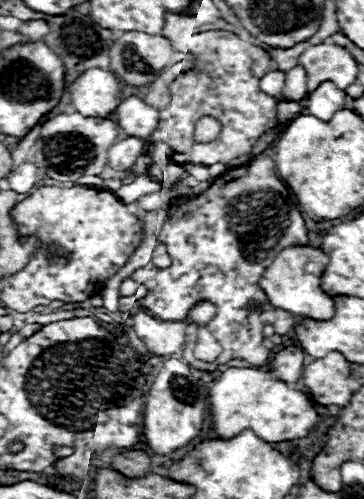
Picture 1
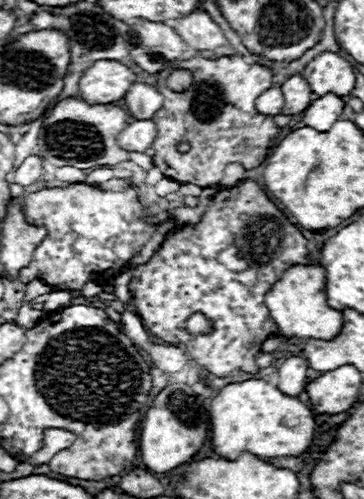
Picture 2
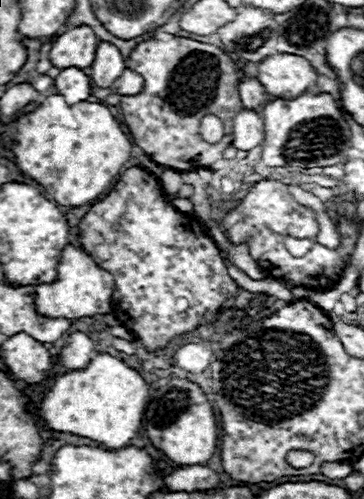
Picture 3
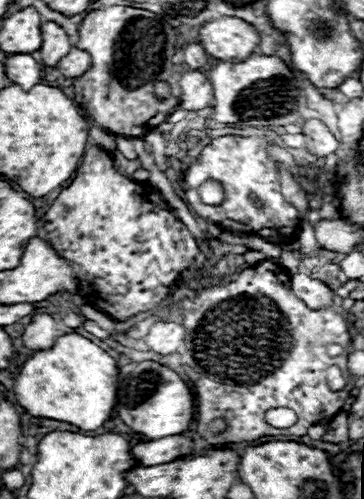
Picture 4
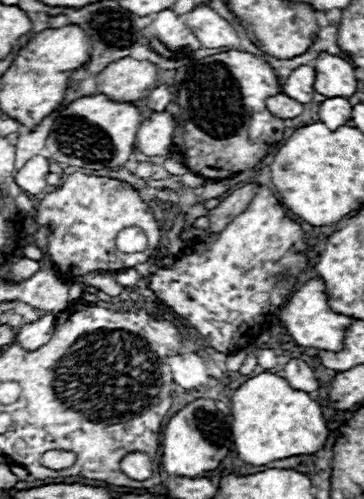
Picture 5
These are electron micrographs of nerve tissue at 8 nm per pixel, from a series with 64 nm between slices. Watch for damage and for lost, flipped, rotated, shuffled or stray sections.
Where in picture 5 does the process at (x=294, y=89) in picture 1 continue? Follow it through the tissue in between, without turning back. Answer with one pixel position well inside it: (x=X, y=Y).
(x=298, y=87)

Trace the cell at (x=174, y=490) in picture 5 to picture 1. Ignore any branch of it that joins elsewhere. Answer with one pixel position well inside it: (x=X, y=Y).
(x=132, y=464)

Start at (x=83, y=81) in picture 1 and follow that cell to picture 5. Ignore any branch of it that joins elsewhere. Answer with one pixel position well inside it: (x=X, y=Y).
(x=129, y=79)

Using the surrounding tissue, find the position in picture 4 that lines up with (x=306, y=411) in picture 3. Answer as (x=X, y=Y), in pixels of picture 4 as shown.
(x=280, y=372)

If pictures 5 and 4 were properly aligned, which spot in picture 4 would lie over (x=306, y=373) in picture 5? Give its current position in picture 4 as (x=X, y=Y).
(x=31, y=330)

